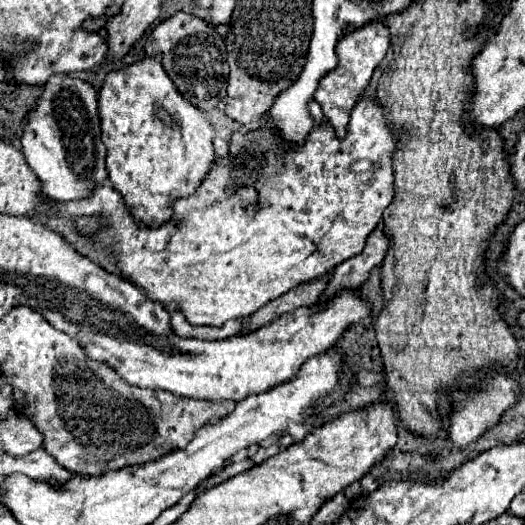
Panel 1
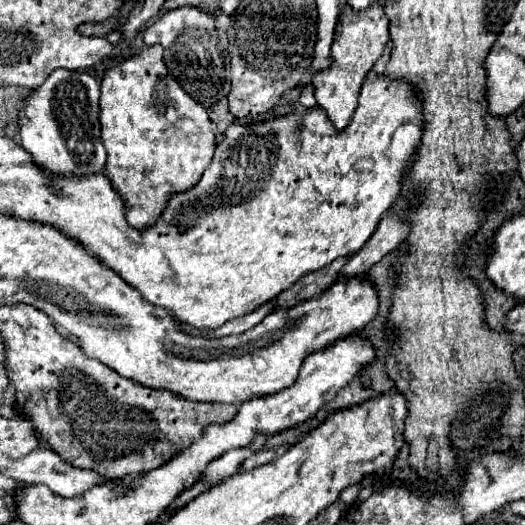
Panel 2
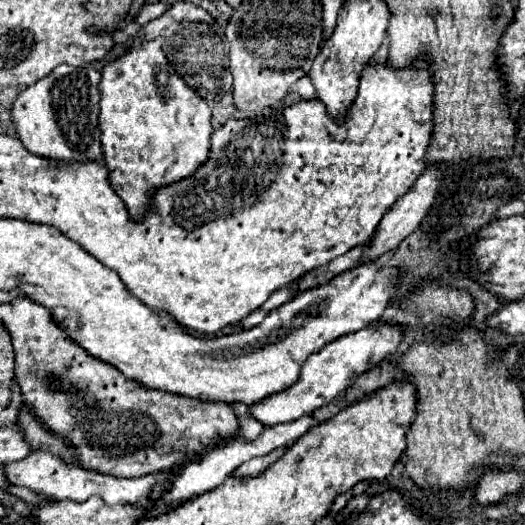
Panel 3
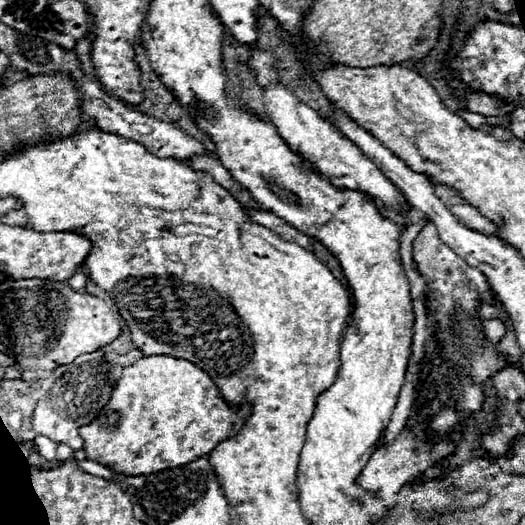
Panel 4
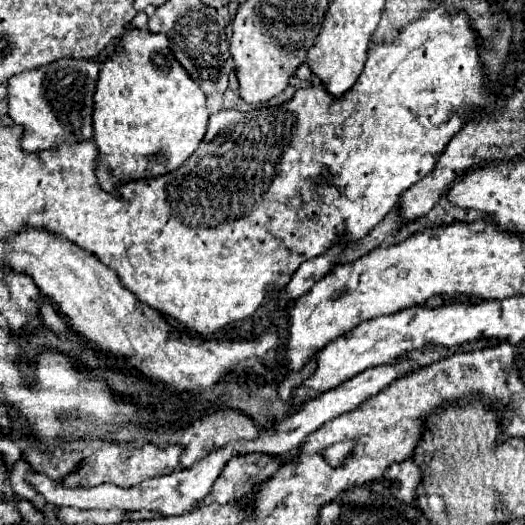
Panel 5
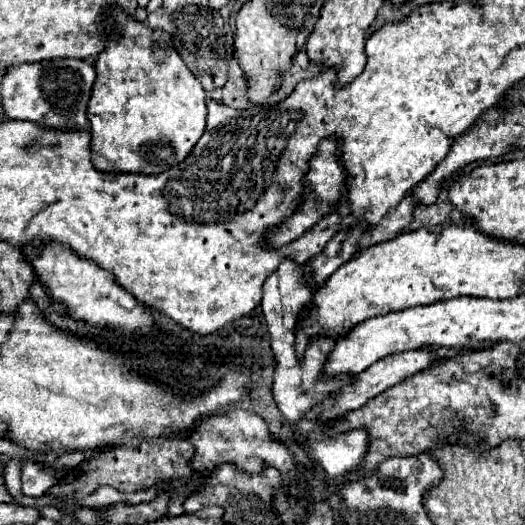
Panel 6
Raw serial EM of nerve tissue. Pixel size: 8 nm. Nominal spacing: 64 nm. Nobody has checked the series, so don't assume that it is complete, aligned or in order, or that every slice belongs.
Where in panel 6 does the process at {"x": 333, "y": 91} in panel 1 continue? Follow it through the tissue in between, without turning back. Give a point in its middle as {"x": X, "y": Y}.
{"x": 338, "y": 41}

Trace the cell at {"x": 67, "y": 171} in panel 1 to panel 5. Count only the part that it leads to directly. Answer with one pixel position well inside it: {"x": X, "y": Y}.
{"x": 54, "y": 104}

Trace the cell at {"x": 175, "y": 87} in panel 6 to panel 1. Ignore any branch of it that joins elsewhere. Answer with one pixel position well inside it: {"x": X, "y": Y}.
{"x": 159, "y": 148}

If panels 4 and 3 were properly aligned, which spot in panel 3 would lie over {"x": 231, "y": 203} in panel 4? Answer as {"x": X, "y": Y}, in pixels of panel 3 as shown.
{"x": 329, "y": 251}

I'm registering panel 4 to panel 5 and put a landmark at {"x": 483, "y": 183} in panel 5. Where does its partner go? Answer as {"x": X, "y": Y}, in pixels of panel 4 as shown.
{"x": 117, "y": 78}

